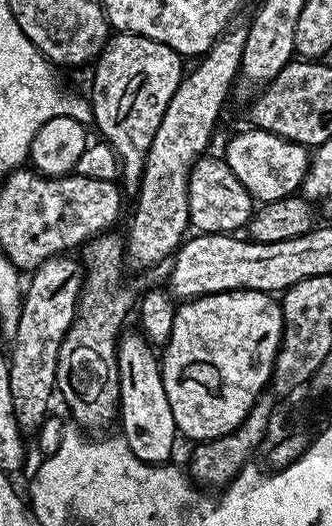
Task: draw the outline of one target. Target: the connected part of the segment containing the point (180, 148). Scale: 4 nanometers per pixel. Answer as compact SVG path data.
M243 26L235 27L225 31L197 62L200 64L185 74L174 97L170 97L170 105L166 105L166 113L162 113L162 125L151 132L140 190L134 195L136 208L126 230L129 268L152 267L164 258L167 260L189 234L188 176L192 174L192 164L207 152L204 150L216 131L216 122L232 91L232 82L237 82L242 53L246 49L248 32Z

